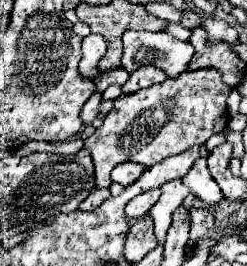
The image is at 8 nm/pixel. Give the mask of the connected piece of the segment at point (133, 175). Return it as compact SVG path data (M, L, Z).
M122 162L122 164L118 164L114 170L112 170L112 180L114 182L118 182L118 184L122 184L122 186L128 186L128 184L132 184L140 174L144 172L144 166L138 166L138 164L134 164L134 162Z

